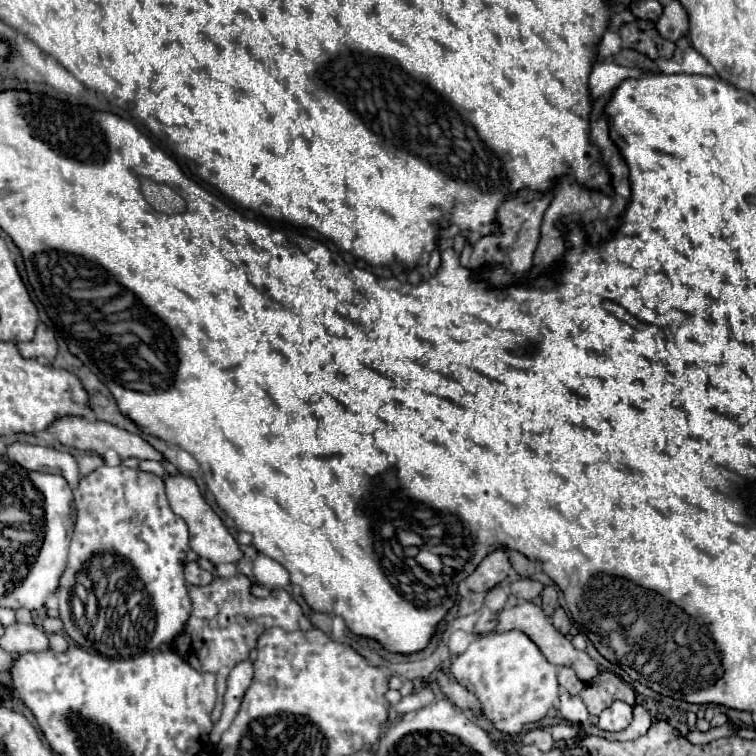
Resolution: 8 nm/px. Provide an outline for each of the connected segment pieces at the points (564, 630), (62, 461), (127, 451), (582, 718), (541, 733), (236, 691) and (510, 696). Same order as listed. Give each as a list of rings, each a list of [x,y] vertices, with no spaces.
[[[557,608],[557,610],[555,610],[555,614],[551,616],[551,622],[553,622],[553,626],[555,626],[563,636],[567,636],[567,634],[569,634],[571,620],[567,618],[567,614],[565,614],[565,610],[563,610],[563,608]]]
[[[17,442],[9,446],[9,458],[21,464],[25,470],[53,472],[53,474],[65,476],[71,490],[75,490],[79,484],[79,468],[77,468],[75,458],[69,452],[59,452],[55,448]]]
[[[65,416],[65,418],[59,418],[51,428],[49,432],[53,436],[57,436],[61,440],[61,444],[69,446],[69,448],[77,448],[77,450],[83,450],[83,452],[95,452],[99,456],[103,456],[109,448],[113,448],[121,460],[127,460],[127,458],[137,458],[137,460],[157,460],[161,462],[163,460],[163,454],[157,452],[149,442],[145,442],[141,436],[137,434],[131,434],[127,430],[121,430],[117,426],[111,426],[107,422],[91,422],[89,418],[75,418],[75,416]]]
[[[561,690],[559,696],[559,712],[571,724],[585,724],[589,720],[589,712],[579,696],[571,696],[569,692]]]
[[[533,730],[533,732],[523,734],[523,742],[521,744],[535,744],[541,752],[549,752],[555,742],[553,742],[549,732],[545,732],[545,730]]]
[[[249,660],[245,662],[239,662],[231,674],[229,674],[229,680],[227,680],[227,692],[225,692],[225,708],[223,708],[223,714],[219,718],[219,722],[213,726],[211,730],[211,742],[217,744],[221,734],[231,726],[233,718],[237,716],[237,710],[239,710],[239,704],[243,700],[243,694],[245,690],[249,688],[251,684],[251,678],[253,678],[253,664]]]
[[[519,630],[477,638],[463,654],[453,658],[449,672],[479,698],[493,728],[509,736],[519,736],[529,724],[543,720],[559,696],[557,666],[547,662],[541,650]]]

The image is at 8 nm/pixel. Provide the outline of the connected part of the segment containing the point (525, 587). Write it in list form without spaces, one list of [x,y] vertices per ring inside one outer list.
[[[521,578],[511,584],[511,592],[521,600],[535,600],[541,594],[541,590],[543,590],[543,584],[529,578]]]

